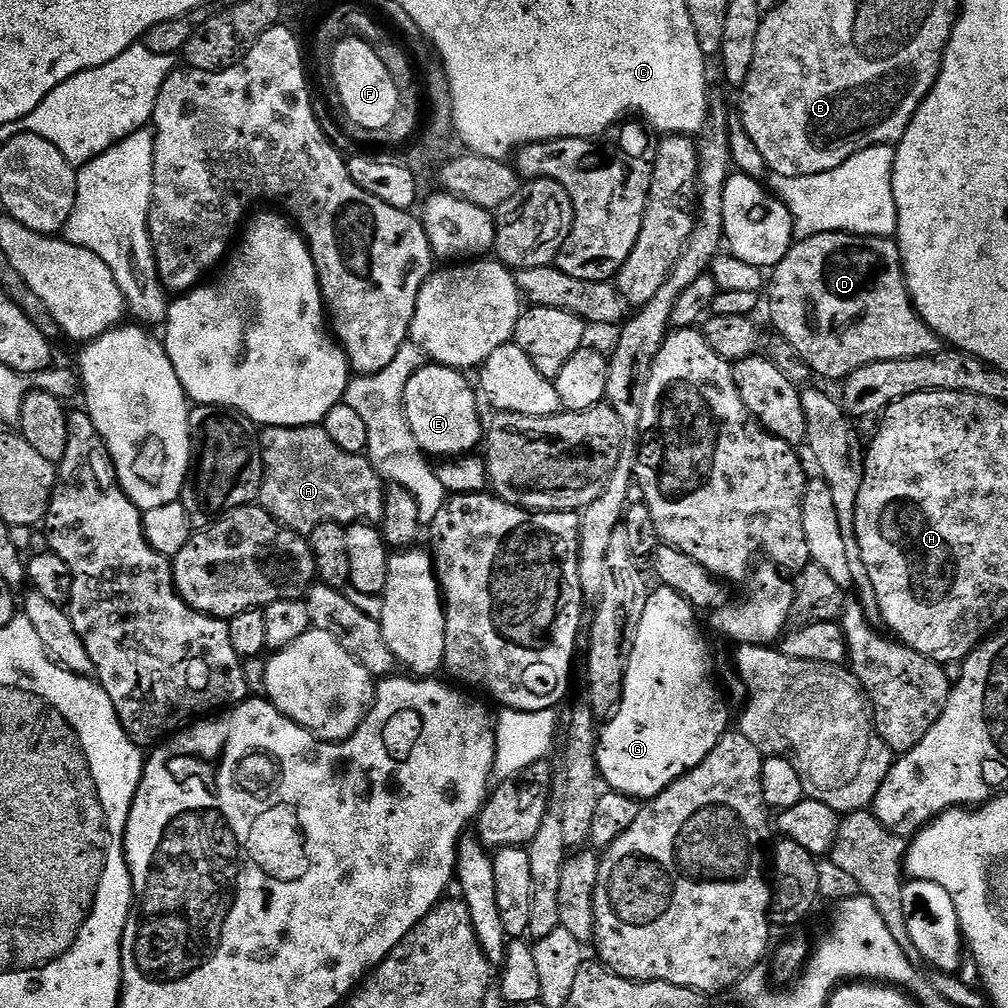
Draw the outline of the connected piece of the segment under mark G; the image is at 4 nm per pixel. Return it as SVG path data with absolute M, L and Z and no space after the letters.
M662 587L656 591L647 593L644 609L642 610L642 618L638 622L638 630L636 637L632 643L632 653L628 659L626 666L626 674L624 675L624 693L620 699L620 704L616 711L612 713L608 724L599 729L598 739L596 742L596 758L594 767L598 773L599 779L611 791L620 793L623 796L631 797L637 802L647 802L652 797L662 794L664 788L669 788L679 776L685 776L690 770L694 770L694 766L698 766L708 757L714 750L714 746L718 746L718 742L729 731L728 725L728 708L720 701L720 696L716 693L716 684L712 681L712 676L708 673L708 660L704 657L704 640L700 637L700 632L695 628L697 613L691 604L684 600L678 593L669 588Z

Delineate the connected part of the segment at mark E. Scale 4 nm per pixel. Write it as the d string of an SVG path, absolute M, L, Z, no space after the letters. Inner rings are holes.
M429 363L417 369L406 382L404 420L413 432L421 451L429 457L459 458L475 453L481 443L482 424L480 428L480 412L476 409L478 396L473 385L471 388L464 376L467 375L463 371Z

